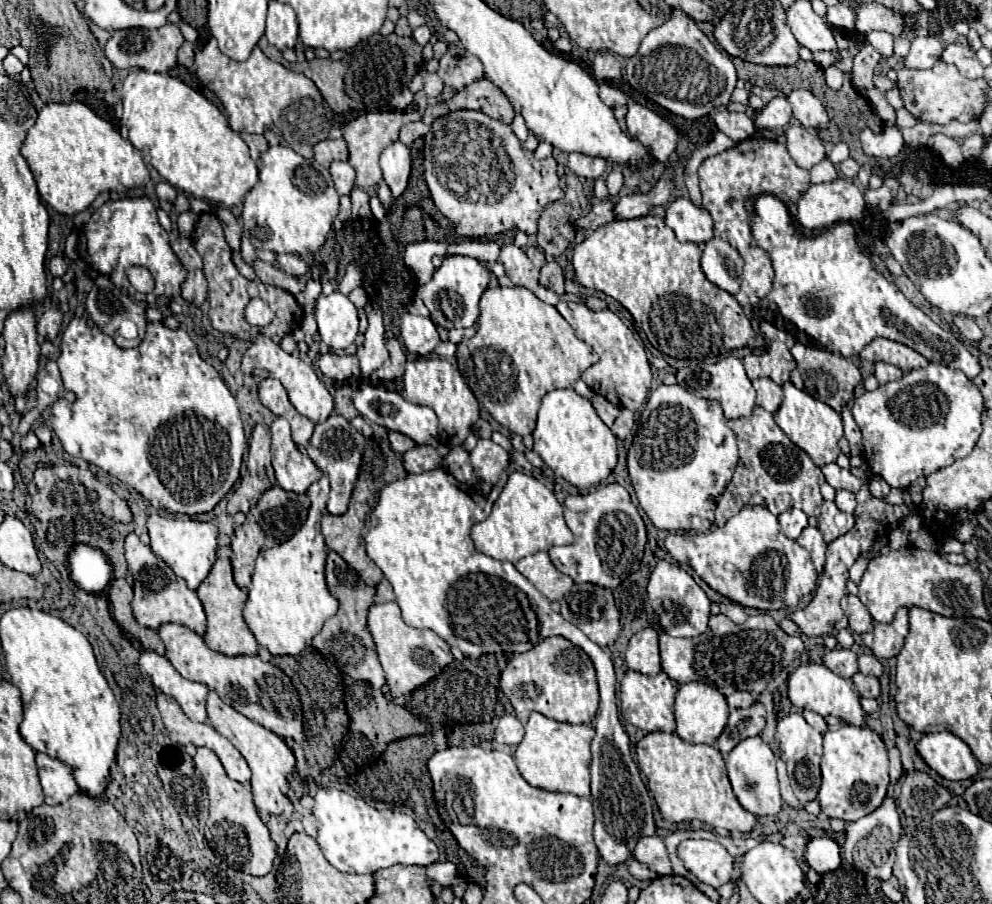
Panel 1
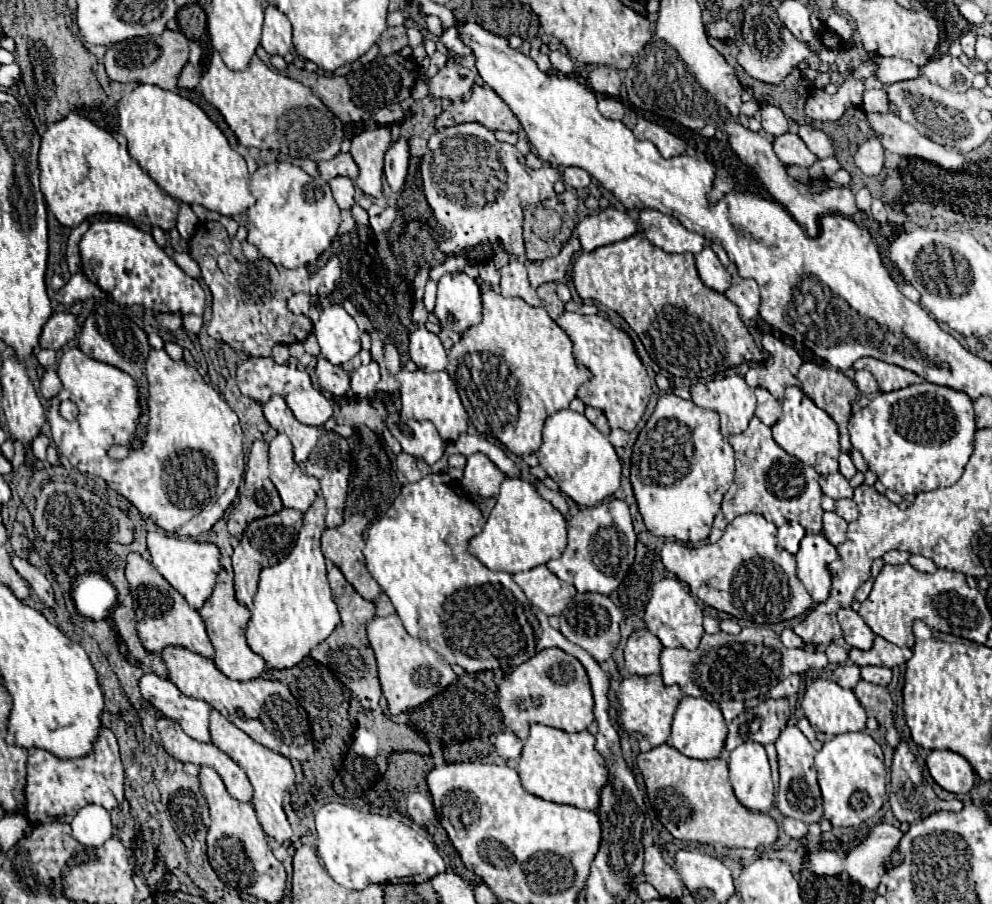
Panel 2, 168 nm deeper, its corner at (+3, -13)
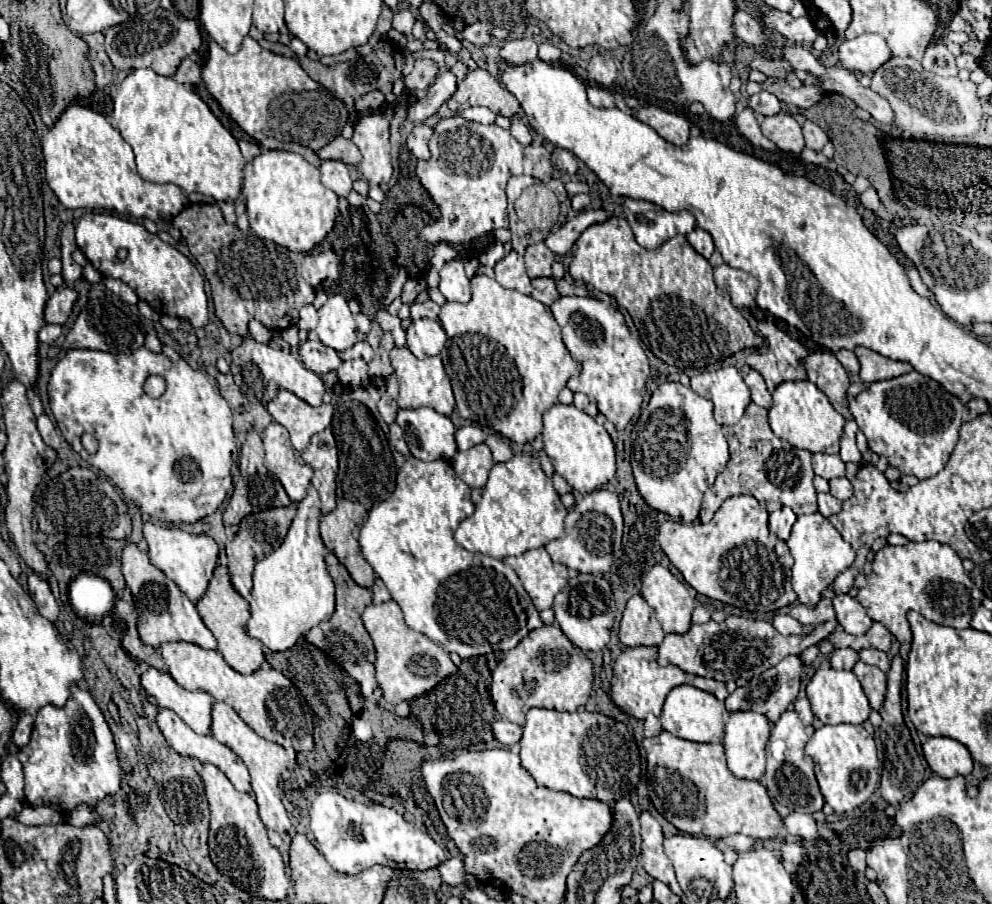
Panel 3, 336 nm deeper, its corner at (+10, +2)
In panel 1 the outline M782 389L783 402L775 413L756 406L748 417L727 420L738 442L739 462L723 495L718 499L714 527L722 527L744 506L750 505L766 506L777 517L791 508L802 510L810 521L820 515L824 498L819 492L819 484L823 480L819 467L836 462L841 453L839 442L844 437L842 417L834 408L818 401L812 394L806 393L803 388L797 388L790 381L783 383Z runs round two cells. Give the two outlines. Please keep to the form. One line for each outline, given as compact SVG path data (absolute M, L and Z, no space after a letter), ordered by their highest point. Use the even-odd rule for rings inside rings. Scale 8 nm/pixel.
M790 381L783 383L782 389L783 402L774 413L777 426L785 432L791 442L807 452L817 467L836 462L841 453L839 442L844 437L841 414L831 406L825 405L825 402L818 401L812 394L806 393L803 388L797 388Z
M756 406L748 417L727 420L738 442L739 462L716 506L714 527L722 527L744 506L766 506L774 516L799 508L811 521L820 515L823 496L819 492L821 470L807 452L791 442L777 426L774 413Z

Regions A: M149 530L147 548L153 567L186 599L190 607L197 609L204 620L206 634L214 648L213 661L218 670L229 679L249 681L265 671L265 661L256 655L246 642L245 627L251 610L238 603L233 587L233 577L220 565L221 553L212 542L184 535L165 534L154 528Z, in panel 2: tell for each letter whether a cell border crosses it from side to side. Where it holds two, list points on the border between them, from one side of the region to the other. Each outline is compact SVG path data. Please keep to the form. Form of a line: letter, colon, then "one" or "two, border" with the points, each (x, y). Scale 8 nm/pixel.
A: two, border (221, 568), (216, 575), (211, 593), (198, 610)

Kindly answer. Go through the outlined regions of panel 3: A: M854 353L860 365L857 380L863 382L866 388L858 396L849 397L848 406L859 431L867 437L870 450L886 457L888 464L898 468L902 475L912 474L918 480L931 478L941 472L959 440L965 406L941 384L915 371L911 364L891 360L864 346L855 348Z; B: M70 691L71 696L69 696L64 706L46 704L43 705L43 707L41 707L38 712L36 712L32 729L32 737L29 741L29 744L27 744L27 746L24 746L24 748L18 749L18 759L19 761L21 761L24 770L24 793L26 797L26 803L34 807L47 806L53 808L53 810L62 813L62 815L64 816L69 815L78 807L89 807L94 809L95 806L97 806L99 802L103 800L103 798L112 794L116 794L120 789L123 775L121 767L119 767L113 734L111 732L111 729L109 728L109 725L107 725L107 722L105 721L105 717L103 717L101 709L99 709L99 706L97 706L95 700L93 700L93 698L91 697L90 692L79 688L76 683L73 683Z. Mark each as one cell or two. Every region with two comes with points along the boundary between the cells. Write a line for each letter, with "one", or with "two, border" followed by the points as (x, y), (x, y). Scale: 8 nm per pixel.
A: two, border (913, 368), (906, 374), (872, 381), (866, 385)
B: one

